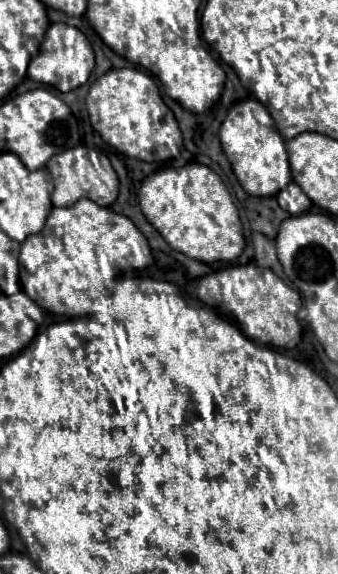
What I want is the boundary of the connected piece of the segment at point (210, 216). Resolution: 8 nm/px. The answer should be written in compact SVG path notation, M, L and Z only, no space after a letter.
M190 162L182 168L162 168L140 188L140 208L162 238L188 258L212 264L236 260L244 250L242 222L220 176L206 164Z

